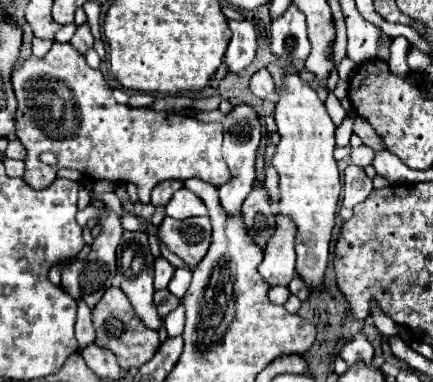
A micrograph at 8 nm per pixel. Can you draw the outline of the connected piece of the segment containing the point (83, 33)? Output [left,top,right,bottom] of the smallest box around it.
[70,24,94,56]

